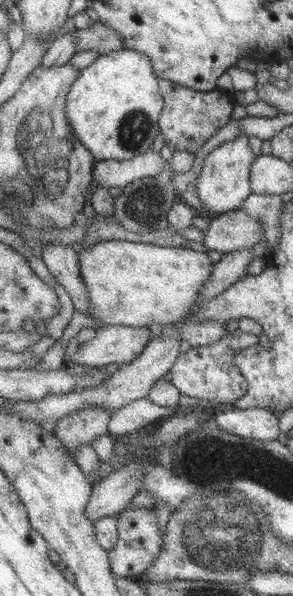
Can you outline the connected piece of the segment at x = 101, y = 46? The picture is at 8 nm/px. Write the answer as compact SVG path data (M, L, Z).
M94 22L87 30L77 29L72 36L74 36L74 42L77 44L76 52L95 50L103 55L125 47L122 37L102 22Z

